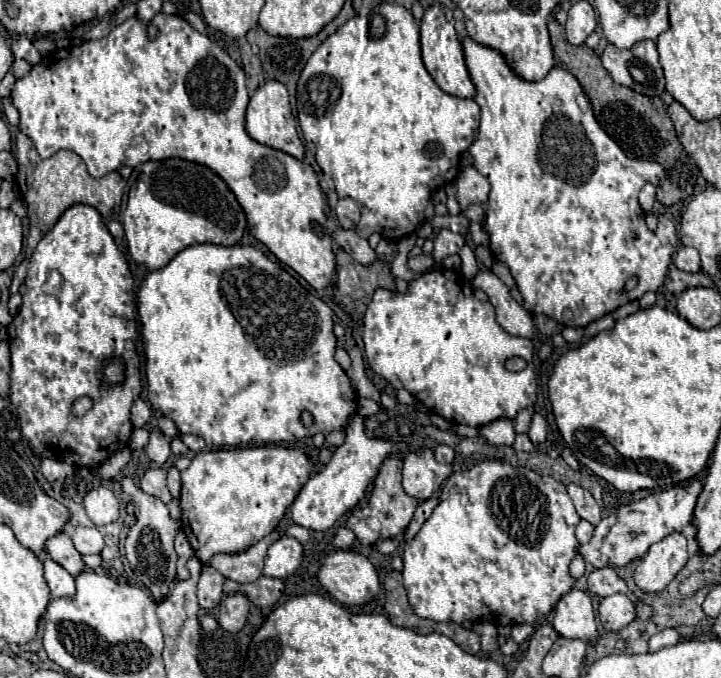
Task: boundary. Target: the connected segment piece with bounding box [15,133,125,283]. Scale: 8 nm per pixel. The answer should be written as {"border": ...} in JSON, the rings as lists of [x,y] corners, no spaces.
{"border":[[[19,133],[15,139],[15,149],[17,149],[17,163],[19,163],[19,173],[17,173],[17,189],[19,195],[23,197],[23,201],[27,203],[27,219],[29,219],[29,233],[27,233],[27,249],[25,249],[25,259],[19,265],[19,269],[15,271],[15,275],[19,277],[19,281],[25,281],[27,275],[27,263],[29,257],[33,255],[37,243],[43,239],[45,233],[49,233],[49,229],[59,221],[59,217],[63,215],[65,209],[69,209],[71,205],[83,203],[83,205],[91,205],[95,207],[105,219],[111,217],[115,205],[119,205],[121,195],[123,195],[123,187],[125,181],[121,179],[121,175],[117,171],[95,179],[87,173],[87,167],[83,163],[83,159],[73,153],[73,151],[59,151],[49,159],[41,159],[33,147],[33,141],[25,135]]]}

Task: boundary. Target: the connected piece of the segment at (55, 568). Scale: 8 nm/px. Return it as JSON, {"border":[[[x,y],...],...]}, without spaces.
{"border":[[[49,557],[45,559],[43,565],[45,565],[45,579],[49,583],[53,599],[75,595],[75,577],[69,571],[65,571],[59,563],[55,563]]]}

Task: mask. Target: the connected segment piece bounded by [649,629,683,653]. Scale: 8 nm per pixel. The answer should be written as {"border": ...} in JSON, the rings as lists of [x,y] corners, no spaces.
{"border":[[[663,629],[663,631],[659,631],[657,635],[653,635],[651,639],[649,639],[649,651],[653,653],[653,651],[659,651],[661,647],[665,647],[665,645],[675,645],[677,641],[681,641],[683,637],[677,633],[677,629]]]}

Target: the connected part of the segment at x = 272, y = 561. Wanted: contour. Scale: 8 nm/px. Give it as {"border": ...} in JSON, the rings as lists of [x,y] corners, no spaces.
{"border":[[[281,537],[275,541],[265,557],[263,575],[285,579],[297,571],[303,561],[303,547],[295,537]]]}

